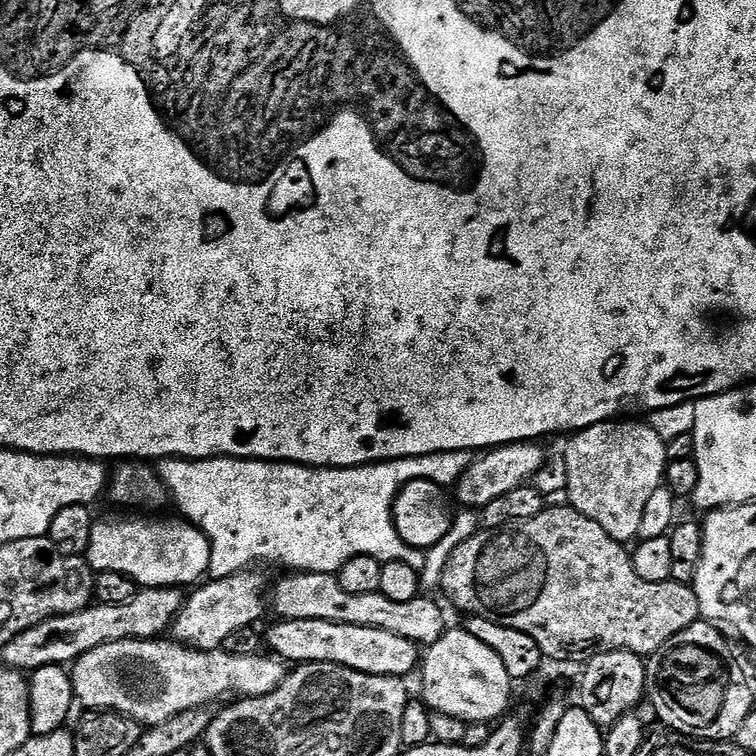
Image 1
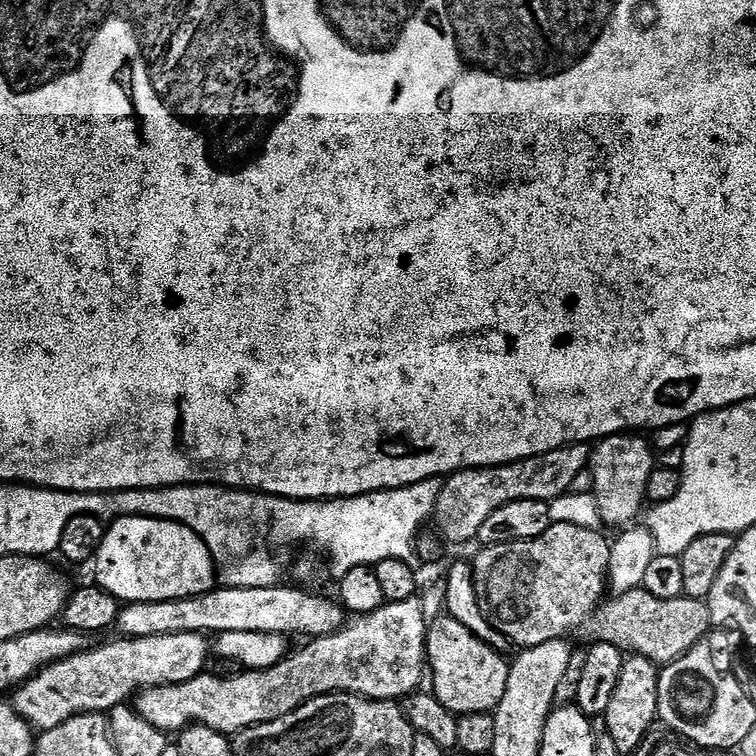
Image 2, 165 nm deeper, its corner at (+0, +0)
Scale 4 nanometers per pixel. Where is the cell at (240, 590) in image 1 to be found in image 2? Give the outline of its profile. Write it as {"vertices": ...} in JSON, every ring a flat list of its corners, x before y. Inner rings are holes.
{"vertices":[[170,632,152,636,120,636,98,646,85,647,53,660,48,665,37,669,30,677,21,681,10,696,10,703,21,719,26,721,37,733,52,730,61,722,74,715,102,714,104,710,115,709,132,690,133,692,156,688,165,684,183,684,185,680,201,675,205,671,204,659,210,656,207,640,198,632]]}

